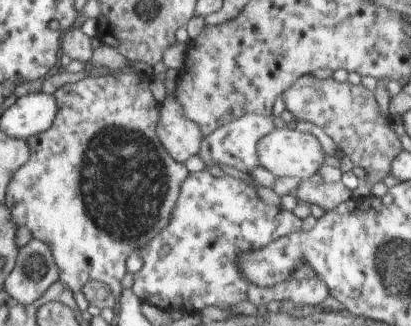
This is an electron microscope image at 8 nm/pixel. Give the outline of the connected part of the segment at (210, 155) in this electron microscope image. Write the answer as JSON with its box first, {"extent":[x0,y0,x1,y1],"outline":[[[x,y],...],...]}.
{"extent":[199,112,277,174],"outline":[[[251,112],[212,131],[202,143],[202,150],[199,155],[205,163],[205,167],[209,169],[209,167],[215,164],[229,165],[248,174],[259,167],[260,140],[277,129],[273,124],[273,116],[259,115],[258,113]]]}

